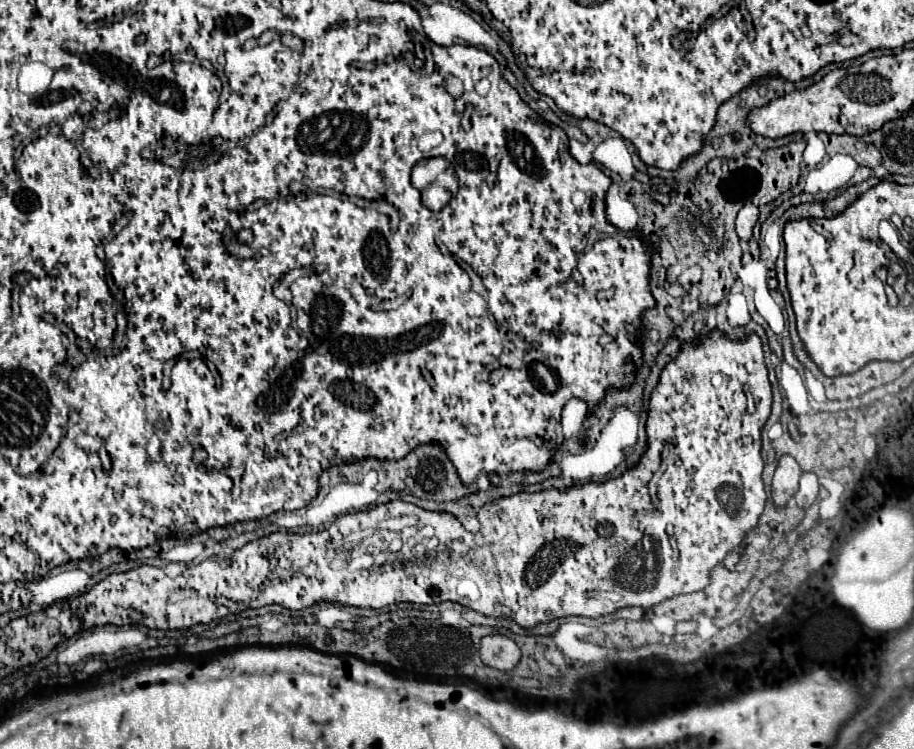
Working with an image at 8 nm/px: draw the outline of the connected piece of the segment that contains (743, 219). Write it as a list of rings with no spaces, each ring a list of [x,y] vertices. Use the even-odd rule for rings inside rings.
[[[745,205],[738,213],[735,229],[741,241],[749,241],[749,237],[753,234],[753,225],[757,223],[759,217],[759,209],[754,205]]]

